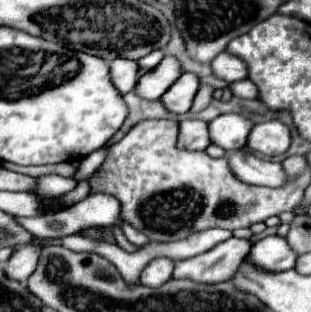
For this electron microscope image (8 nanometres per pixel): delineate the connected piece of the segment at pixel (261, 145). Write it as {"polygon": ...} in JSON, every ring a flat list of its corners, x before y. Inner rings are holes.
{"polygon":[[280,121,258,123,248,135,248,147,264,157,282,155,290,147,290,141,290,129]]}

